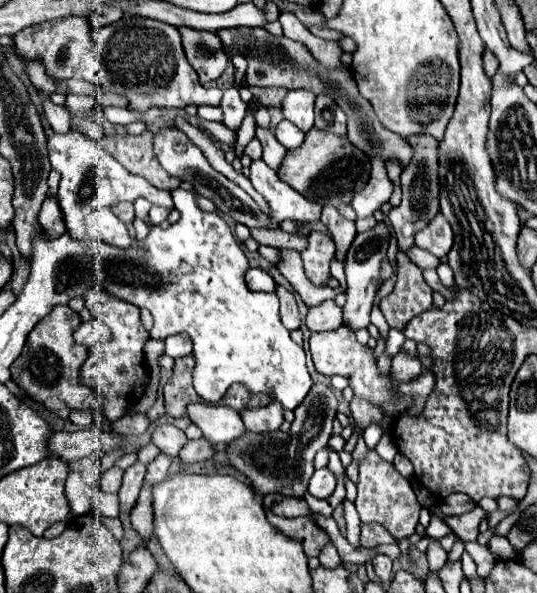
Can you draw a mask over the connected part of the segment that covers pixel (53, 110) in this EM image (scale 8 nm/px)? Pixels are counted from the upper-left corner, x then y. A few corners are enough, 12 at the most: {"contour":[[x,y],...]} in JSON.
{"contour":[[42,90],[44,116],[50,128],[66,132],[70,128],[70,114],[66,108],[52,104]]}

